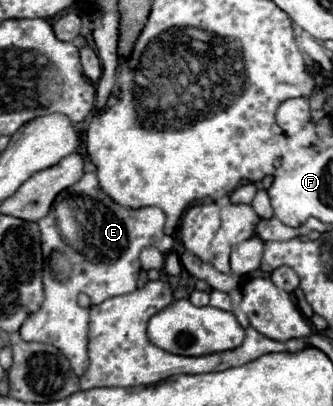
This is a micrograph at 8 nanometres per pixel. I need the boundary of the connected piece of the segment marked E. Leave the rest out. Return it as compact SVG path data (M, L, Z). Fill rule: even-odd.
M88 172L76 182L74 186L66 188L62 194L58 194L56 204L50 208L50 212L38 222L40 236L42 236L42 256L46 260L46 268L42 270L42 282L44 282L44 304L38 312L32 312L28 320L20 328L20 336L26 342L42 342L52 344L64 352L64 356L70 362L70 368L76 376L82 376L88 368L88 356L86 356L86 344L88 344L88 308L78 306L78 294L86 292L92 300L92 304L100 304L112 296L122 296L137 289L138 276L140 274L140 262L138 254L146 246L156 246L166 255L172 251L174 238L164 234L164 222L166 214L160 208L122 208L114 204L98 186L96 174Z

